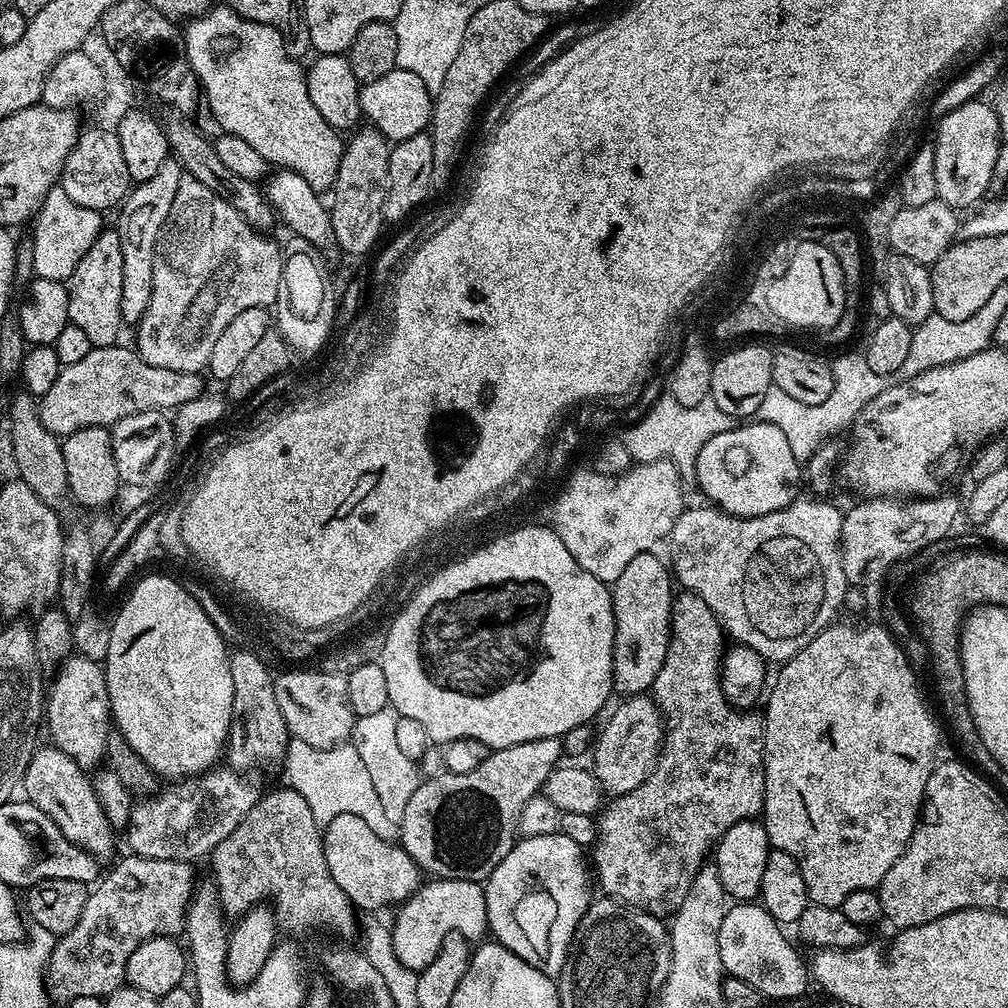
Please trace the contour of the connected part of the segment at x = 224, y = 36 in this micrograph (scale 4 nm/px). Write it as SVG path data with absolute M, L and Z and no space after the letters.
M220 2L217 8L216 5L209 7L201 16L193 16L183 25L183 46L183 57L197 76L203 99L206 104L208 100L213 118L224 127L221 129L227 135L250 142L250 146L254 146L254 150L258 150L258 154L262 154L269 165L302 174L314 191L324 194L331 189L342 162L345 141L340 140L341 133L332 128L330 122L318 114L318 110L314 110L305 69L301 61L286 50L284 39L278 30L274 30L274 26L242 18L227 3Z

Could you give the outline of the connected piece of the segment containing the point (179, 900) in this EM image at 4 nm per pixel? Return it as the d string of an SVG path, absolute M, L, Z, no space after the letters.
M135 854L118 860L89 891L82 918L78 918L74 930L60 937L50 954L46 996L49 1001L57 1000L60 1006L83 996L107 998L125 983L126 962L130 962L130 954L142 942L155 936L176 938L183 933L188 906L198 884L192 869L195 867L187 860L151 860Z

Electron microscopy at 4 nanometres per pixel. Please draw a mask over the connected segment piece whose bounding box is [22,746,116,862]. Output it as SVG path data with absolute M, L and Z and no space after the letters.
M55 746L47 747L37 747L33 751L24 771L23 795L28 803L38 806L42 814L50 817L58 826L58 830L62 830L62 834L70 842L79 844L98 862L105 862L104 860L108 859L111 861L112 851L116 848L116 840L112 837L114 829L108 823L106 814L94 794L94 786L89 773L79 768L74 758L67 756L62 749Z

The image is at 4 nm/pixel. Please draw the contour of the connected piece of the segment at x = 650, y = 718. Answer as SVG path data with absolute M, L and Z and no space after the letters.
M651 695L629 696L619 701L621 704L612 712L612 717L604 724L604 733L597 735L591 749L591 771L600 783L601 789L613 797L624 796L630 790L644 784L656 757L660 755L660 745L664 743L666 725Z

